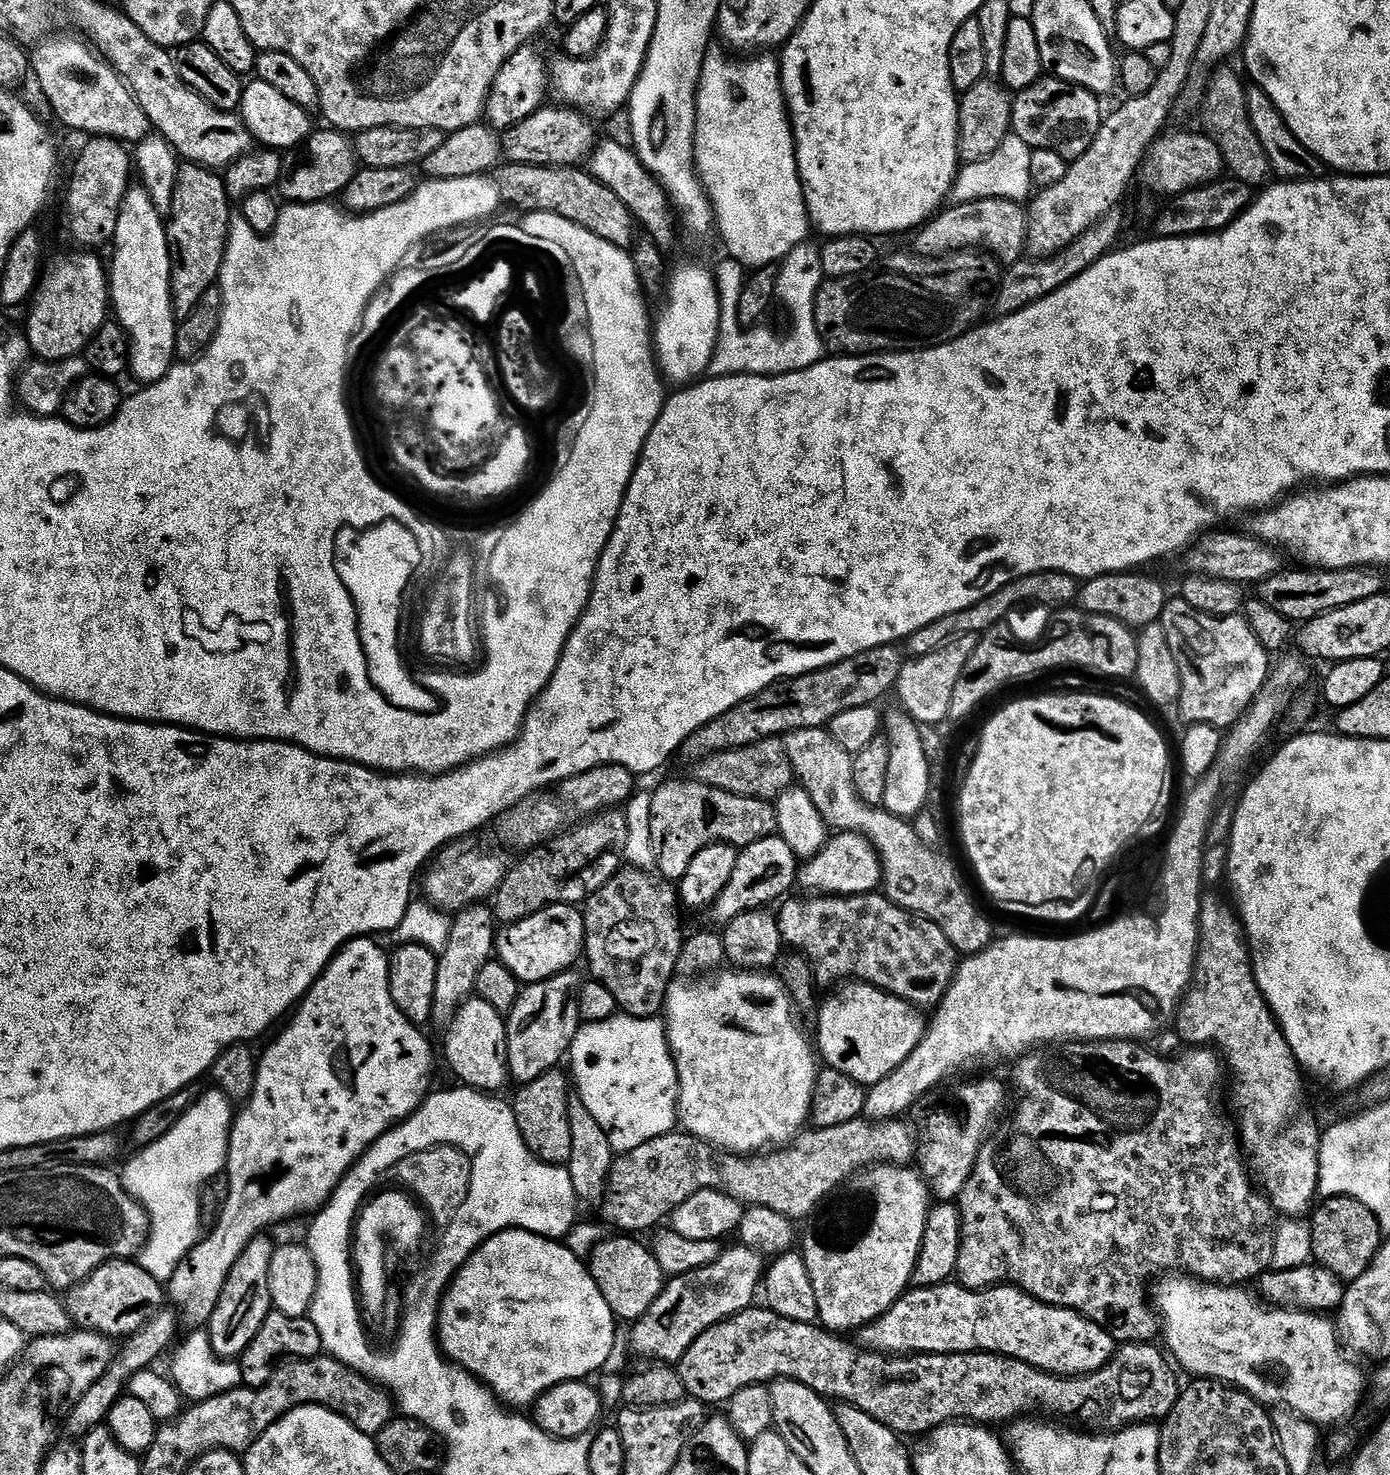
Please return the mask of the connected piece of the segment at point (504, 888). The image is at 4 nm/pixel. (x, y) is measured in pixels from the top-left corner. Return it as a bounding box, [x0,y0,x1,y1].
[494,810,627,926]

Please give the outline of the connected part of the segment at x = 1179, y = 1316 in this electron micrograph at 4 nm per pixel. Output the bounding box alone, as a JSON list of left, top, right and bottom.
[1154,1274,1364,1426]

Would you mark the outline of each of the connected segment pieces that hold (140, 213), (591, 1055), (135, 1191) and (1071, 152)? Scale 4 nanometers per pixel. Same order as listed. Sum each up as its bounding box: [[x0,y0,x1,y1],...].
[[110,186,178,385],[570,1014,680,1154],[122,1120,232,1282],[1012,74,1102,162]]

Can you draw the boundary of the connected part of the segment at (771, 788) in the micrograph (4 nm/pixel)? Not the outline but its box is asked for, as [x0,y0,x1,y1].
[694,736,794,802]

